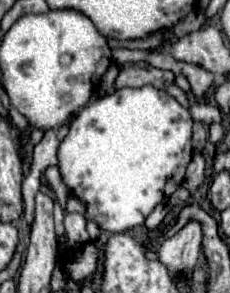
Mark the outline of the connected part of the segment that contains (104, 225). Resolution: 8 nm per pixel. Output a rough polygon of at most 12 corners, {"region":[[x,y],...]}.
{"region":[[152,86],[72,120],[58,168],[102,230],[184,180],[192,118]]}

